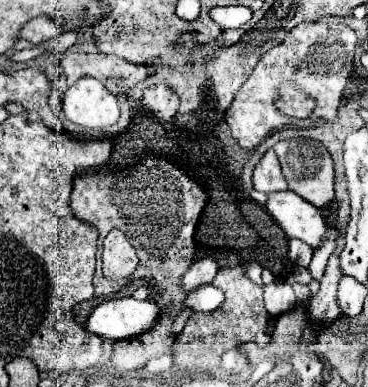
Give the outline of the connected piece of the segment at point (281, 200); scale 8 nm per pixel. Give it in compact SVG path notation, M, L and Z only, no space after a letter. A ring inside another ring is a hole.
M274 192L268 194L268 204L264 206L274 220L282 226L288 238L298 238L312 246L314 250L322 246L322 240L328 232L328 224L324 222L320 210L308 204L294 192Z

